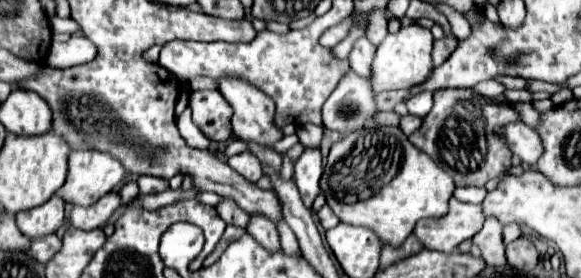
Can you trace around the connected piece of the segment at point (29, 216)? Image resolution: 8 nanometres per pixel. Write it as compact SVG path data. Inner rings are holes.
M54 195L44 205L16 213L18 229L30 239L54 233L62 225L62 221L64 221L64 201L58 195Z

